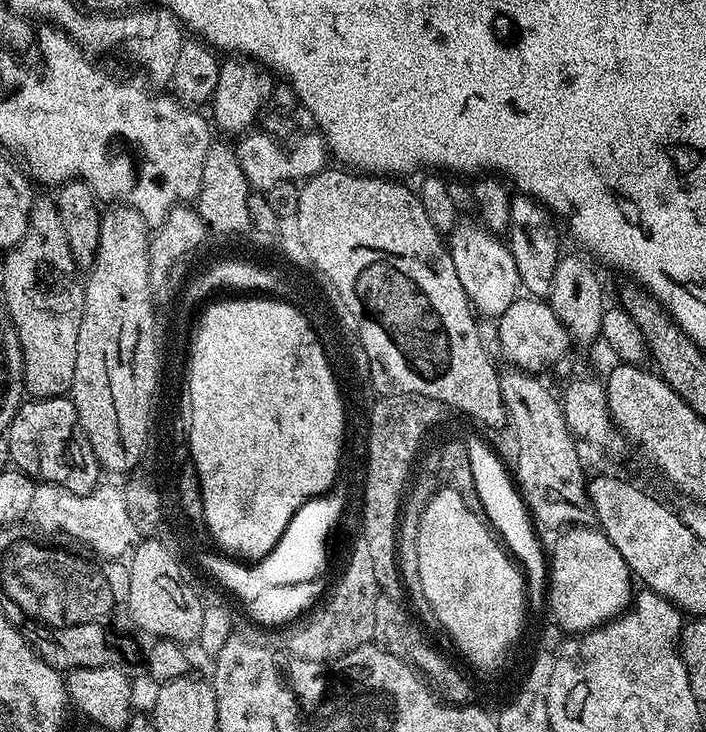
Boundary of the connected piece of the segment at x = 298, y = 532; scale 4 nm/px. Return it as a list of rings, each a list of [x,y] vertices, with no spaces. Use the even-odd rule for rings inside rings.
[[[342,476],[332,485],[328,494],[307,500],[295,512],[274,550],[252,565],[224,554],[224,580],[215,580],[215,585],[223,591],[232,592],[244,611],[248,606],[248,596],[244,596],[244,592],[252,592],[252,596],[256,596],[256,592],[264,592],[266,586],[286,586],[317,579],[326,566],[326,542],[344,510],[344,497],[349,488],[349,480]]]

